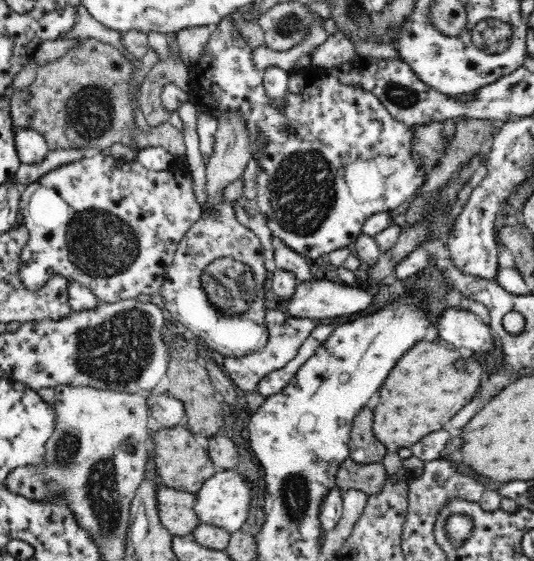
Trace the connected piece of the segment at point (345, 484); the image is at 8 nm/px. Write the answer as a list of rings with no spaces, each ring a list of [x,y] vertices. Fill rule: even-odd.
[[[347,458],[336,475],[336,485],[342,492],[354,489],[364,494],[376,494],[385,487],[387,472],[382,462],[358,463]]]

